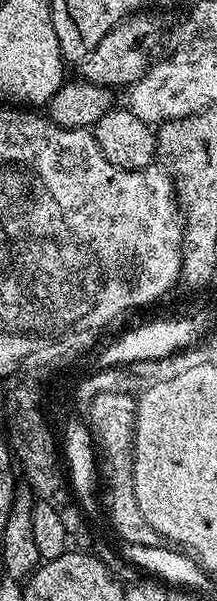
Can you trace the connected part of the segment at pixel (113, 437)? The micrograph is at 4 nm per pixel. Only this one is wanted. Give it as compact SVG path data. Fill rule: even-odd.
M116 393L93 395L86 404L87 431L91 443L96 443L94 455L101 459L101 481L108 484L103 507L108 508L108 516L112 519L112 528L121 536L123 543L136 543L142 547L169 547L169 540L146 518L142 518L142 510L138 510L138 498L134 494L134 470L132 455L134 454L134 438L136 437L136 405L125 403Z

